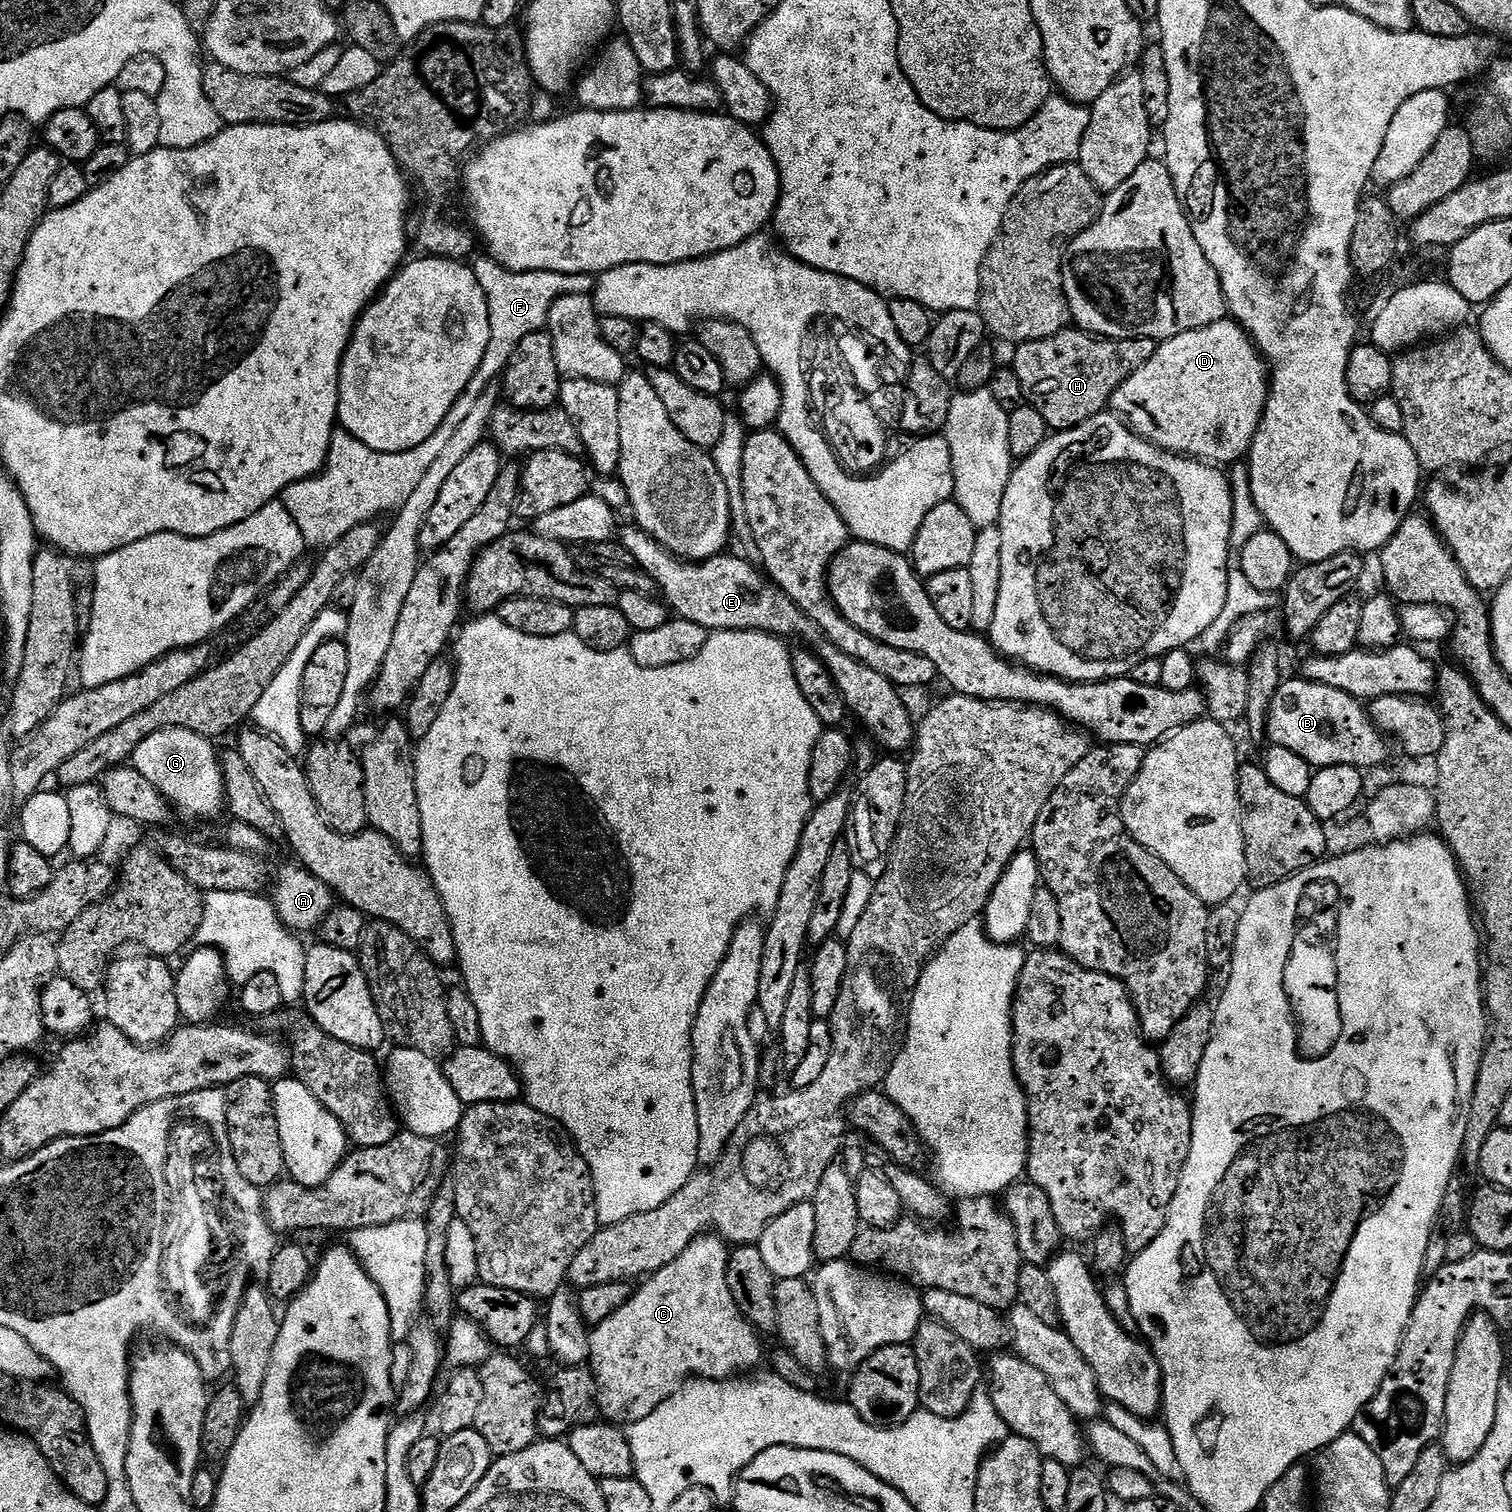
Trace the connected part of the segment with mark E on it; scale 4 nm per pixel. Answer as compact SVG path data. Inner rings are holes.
M629 526L623 532L624 529L619 533L618 540L634 554L636 567L654 578L659 595L679 619L698 622L698 626L707 628L709 633L742 630L768 632L781 638L797 636L800 639L797 641L813 649L826 670L834 674L834 682L838 682L838 690L842 690L849 713L864 723L865 730L881 749L889 748L892 751L889 753L904 754L913 747L917 725L914 720L912 724L912 716L900 697L903 696L901 689L882 678L878 670L870 670L870 666L858 662L858 658L850 658L850 654L844 654L838 646L834 646L834 642L827 640L822 630L818 630L803 610L753 561L745 560L740 554L721 554L699 562L681 560L646 534L646 530Z

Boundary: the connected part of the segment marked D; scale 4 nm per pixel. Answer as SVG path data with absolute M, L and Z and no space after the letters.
M1225 318L1157 343L1154 358L1150 358L1146 366L1134 370L1134 374L1118 386L1110 408L1142 439L1167 452L1190 456L1206 464L1231 466L1243 461L1252 448L1268 401L1269 383L1270 369L1256 343L1235 320Z

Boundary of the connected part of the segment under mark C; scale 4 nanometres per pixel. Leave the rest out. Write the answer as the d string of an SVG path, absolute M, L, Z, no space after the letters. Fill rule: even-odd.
M701 1234L670 1266L651 1273L641 1283L645 1284L633 1291L622 1310L591 1329L588 1358L596 1379L596 1404L605 1421L617 1426L633 1424L654 1414L686 1380L731 1380L737 1374L749 1373L746 1371L758 1367L763 1360L765 1363L766 1348L764 1352L761 1333L738 1310L730 1294L730 1282L726 1282L729 1251L729 1245L719 1236Z

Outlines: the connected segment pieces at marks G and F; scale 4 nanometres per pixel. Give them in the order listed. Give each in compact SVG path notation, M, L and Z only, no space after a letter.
M158 730L134 750L130 764L158 786L177 813L185 812L192 820L212 820L226 808L221 753L212 744L209 737L194 734L194 730Z
M483 259L475 261L474 267L478 282L486 294L486 306L490 310L490 343L486 346L486 354L478 365L478 370L474 370L474 378L470 378L470 386L466 386L458 402L450 406L450 414L442 418L442 426L438 426L438 430L434 430L434 434L430 434L422 446L414 446L405 452L370 450L370 446L358 442L354 434L343 430L333 432L328 461L324 463L322 471L286 486L286 490L278 497L279 503L286 506L290 518L294 518L298 530L302 530L302 538L309 549L326 549L338 542L342 534L350 534L354 526L371 524L379 521L379 516L387 517L400 509L406 498L414 494L418 482L422 482L426 475L426 470L430 470L430 465L442 455L454 430L466 422L474 402L503 375L504 367L510 362L514 350L518 350L518 342L522 342L526 334L547 329L548 311L558 298L566 294L591 296L592 289L596 286L597 277L592 274L515 272L497 260Z

